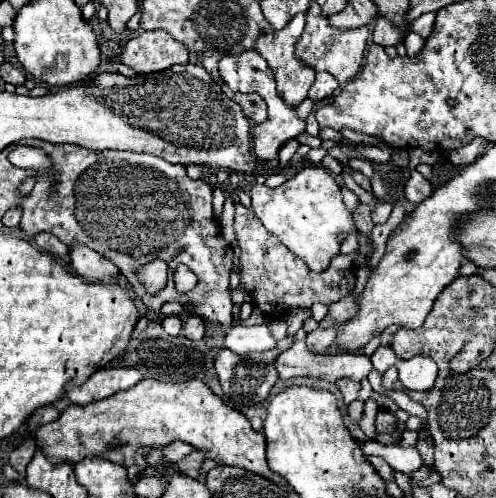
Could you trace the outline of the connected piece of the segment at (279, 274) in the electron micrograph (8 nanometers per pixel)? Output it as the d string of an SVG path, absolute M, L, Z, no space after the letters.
M236 203L234 233L242 251L242 279L238 289L248 291L266 317L280 317L288 307L312 307L314 303L330 305L350 295L354 289L354 259L358 253L334 257L330 267L322 273L310 271L302 259L268 233L260 219L240 203Z

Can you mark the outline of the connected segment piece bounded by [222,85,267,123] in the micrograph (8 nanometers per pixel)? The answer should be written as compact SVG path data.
M222 85L222 91L242 107L246 119L250 119L252 123L262 123L264 119L267 119L266 103L264 104L265 101L257 93L234 93L226 85Z

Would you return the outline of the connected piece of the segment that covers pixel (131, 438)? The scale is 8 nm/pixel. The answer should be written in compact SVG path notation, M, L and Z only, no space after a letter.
M144 379L138 385L118 391L104 401L86 407L70 405L54 423L38 427L34 441L44 449L50 461L76 463L86 457L102 457L112 463L146 469L146 453L140 447L162 447L180 439L204 451L208 459L224 465L254 471L270 481L284 481L266 465L266 437L250 427L250 421L230 409L202 381L166 383Z

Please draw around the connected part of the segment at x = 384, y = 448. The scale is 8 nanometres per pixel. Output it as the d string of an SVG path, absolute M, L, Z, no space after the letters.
M366 441L366 443L362 443L362 451L364 451L364 455L382 457L392 469L396 469L408 477L412 477L412 473L424 465L420 453L412 447L404 449L398 445L384 445L378 441Z

